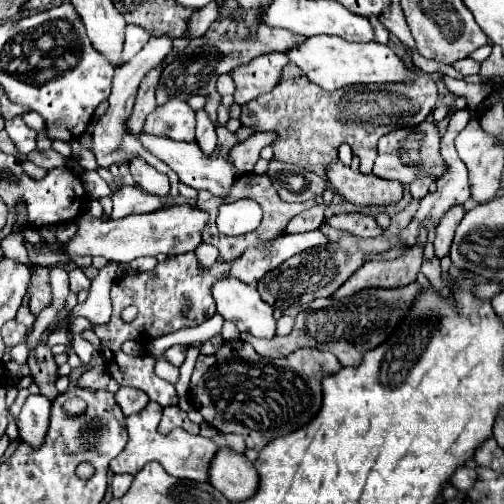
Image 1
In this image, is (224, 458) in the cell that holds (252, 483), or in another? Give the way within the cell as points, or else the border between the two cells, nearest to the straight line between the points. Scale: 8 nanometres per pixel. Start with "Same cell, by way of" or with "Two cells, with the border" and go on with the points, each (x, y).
Same cell, by way of (242, 469)

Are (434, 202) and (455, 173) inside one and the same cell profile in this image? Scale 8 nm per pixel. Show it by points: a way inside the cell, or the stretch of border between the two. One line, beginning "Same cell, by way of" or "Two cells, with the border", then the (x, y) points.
Same cell, by way of (449, 191)

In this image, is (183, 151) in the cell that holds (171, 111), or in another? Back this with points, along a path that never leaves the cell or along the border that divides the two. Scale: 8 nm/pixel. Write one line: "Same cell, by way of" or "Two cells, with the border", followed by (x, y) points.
Two cells, with the border (141, 133), (148, 133), (151, 135), (156, 135), (157, 137), (168, 137), (172, 140), (177, 141), (195, 141)

